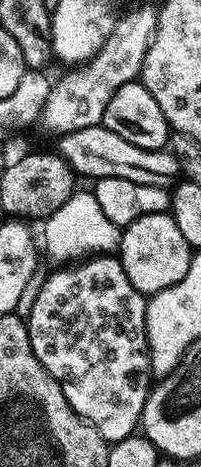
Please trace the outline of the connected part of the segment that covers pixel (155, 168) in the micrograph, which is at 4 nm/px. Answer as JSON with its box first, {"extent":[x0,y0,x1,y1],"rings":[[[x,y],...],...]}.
{"extent":[57,123,180,187],"rings":[[[102,123],[93,127],[81,127],[81,131],[62,134],[58,138],[57,152],[64,157],[80,178],[129,179],[129,183],[142,185],[162,185],[171,187],[180,180],[179,163],[174,154],[167,149],[146,149],[137,147],[114,131],[109,131]]]}

